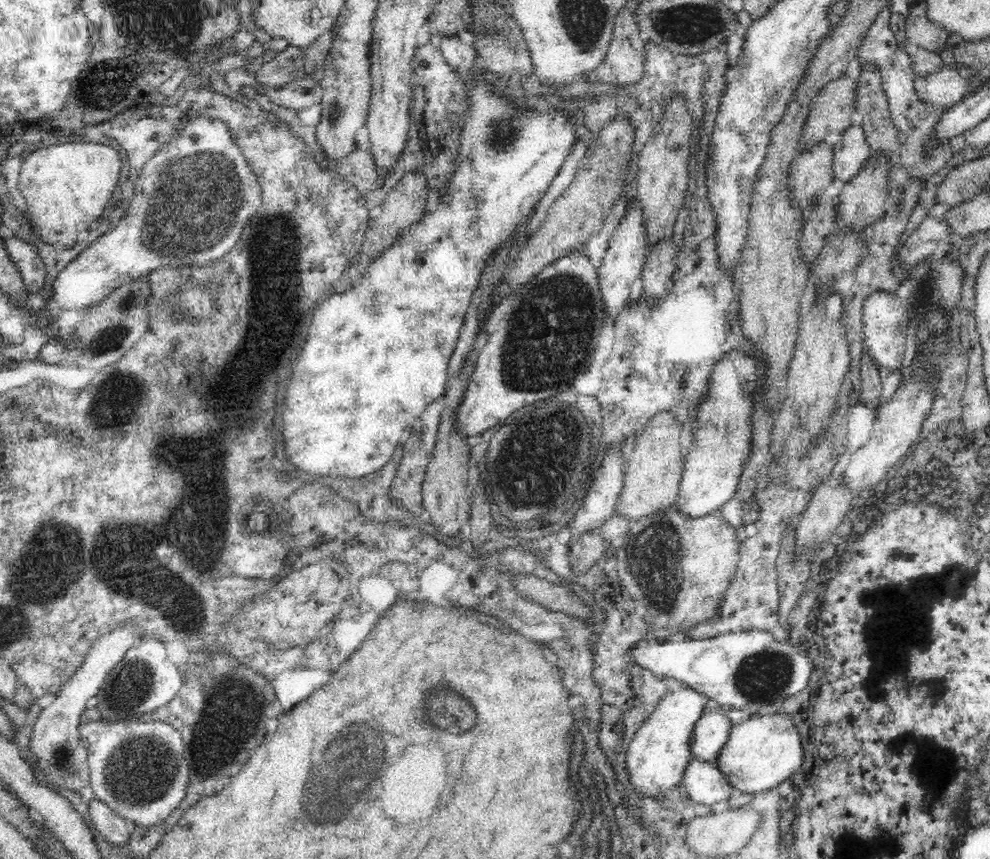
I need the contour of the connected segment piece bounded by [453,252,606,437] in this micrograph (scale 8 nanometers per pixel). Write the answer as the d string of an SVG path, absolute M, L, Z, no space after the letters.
M576 252L576 254L568 253L566 256L552 262L552 264L546 265L533 279L530 279L526 284L518 288L518 296L516 296L516 300L514 300L512 310L510 310L508 314L504 314L504 318L498 322L496 331L489 334L488 340L486 340L477 360L474 362L474 370L469 376L464 398L458 405L455 415L453 416L455 427L458 432L468 437L484 432L499 422L503 422L506 417L514 415L514 412L517 410L532 403L539 404L544 399L548 399L548 396L554 398L554 396L560 394L562 390L568 390L568 388L572 386L572 382L576 380L578 374L587 372L588 366L590 366L590 360L592 360L592 356L594 356L594 352L596 352L596 347L598 346L598 336L600 336L600 330L602 330L602 323L606 318L604 303L602 302L599 291L597 271L598 270L594 270L594 266L588 262L588 256L578 254L578 252Z

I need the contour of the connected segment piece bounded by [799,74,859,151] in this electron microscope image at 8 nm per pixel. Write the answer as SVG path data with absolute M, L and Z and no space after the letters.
M846 74L825 84L814 98L807 121L804 123L799 150L824 142L828 134L842 134L850 127L852 104L856 100L857 80Z

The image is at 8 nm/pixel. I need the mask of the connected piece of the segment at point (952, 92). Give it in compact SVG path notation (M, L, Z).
M942 66L936 74L916 76L914 91L918 98L936 108L951 107L966 95L968 85L952 66Z

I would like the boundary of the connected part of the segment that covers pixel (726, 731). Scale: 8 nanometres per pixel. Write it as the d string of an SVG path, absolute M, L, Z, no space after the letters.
M706 711L692 731L691 736L691 753L697 759L716 764L717 756L726 741L728 740L732 724L721 712Z

